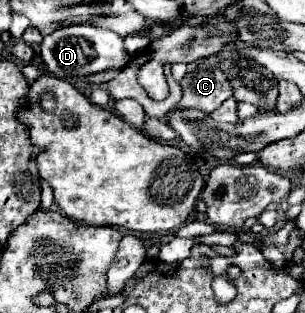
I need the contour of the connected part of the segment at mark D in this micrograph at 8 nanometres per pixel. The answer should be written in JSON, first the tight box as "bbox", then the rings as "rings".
{"bbox":[41,26,131,78],"rings":[[[67,26],[61,28],[41,42],[41,58],[51,74],[57,78],[87,78],[99,72],[105,72],[109,68],[125,68],[131,56],[123,48],[123,38],[111,30],[101,30],[95,26]]]}

